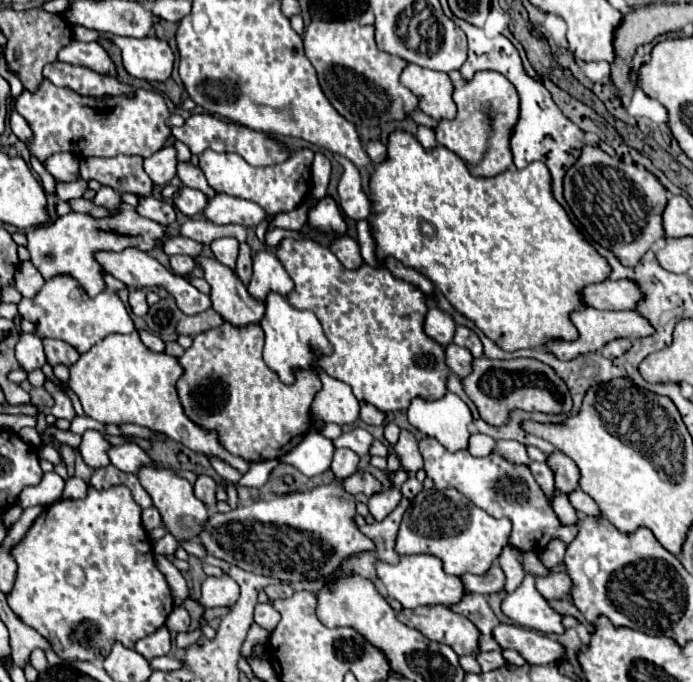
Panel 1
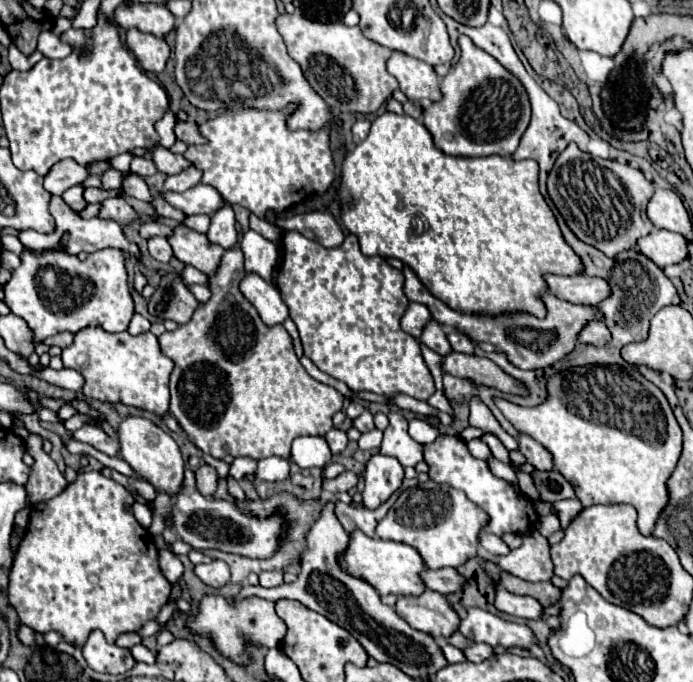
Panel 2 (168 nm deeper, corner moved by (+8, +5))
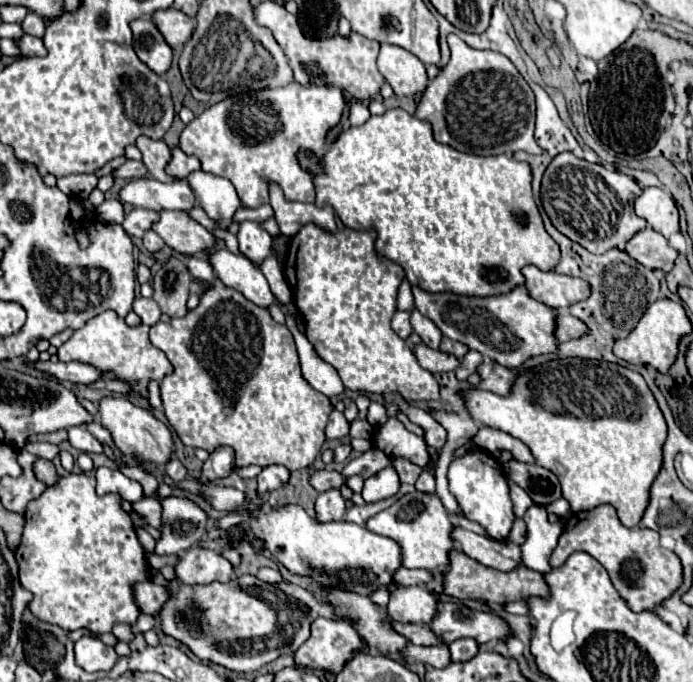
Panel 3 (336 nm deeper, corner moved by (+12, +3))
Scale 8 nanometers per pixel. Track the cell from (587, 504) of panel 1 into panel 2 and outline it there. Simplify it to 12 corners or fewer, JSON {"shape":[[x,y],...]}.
{"shape":[[556,470],[530,472],[542,502],[576,498]]}

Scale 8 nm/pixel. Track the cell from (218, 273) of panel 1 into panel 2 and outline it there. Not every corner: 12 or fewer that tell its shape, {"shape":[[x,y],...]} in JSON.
{"shape":[[186,224],[168,238],[174,256],[212,276],[224,248]]}

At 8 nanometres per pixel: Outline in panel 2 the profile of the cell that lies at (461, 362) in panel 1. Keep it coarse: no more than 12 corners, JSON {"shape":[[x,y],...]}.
{"shape":[[428,320],[420,342],[446,356],[452,352],[446,330]]}

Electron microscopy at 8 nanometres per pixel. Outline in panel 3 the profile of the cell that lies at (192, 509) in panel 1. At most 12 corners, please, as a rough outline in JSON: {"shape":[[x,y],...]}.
{"shape":[[126,398],[100,402],[102,426],[124,456],[164,466],[170,430]]}

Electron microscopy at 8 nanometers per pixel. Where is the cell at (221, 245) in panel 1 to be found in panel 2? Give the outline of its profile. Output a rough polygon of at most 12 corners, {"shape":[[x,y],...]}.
{"shape":[[230,204],[212,216],[208,238],[222,248],[236,244],[236,218]]}

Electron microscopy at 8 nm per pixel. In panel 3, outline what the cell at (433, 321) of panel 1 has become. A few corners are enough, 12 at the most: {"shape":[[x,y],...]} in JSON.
{"shape":[[398,310],[392,318],[392,330],[400,338],[412,334],[410,310]]}

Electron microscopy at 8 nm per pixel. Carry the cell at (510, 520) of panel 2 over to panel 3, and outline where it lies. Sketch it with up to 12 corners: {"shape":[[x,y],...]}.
{"shape":[[470,450],[448,468],[468,520],[506,540],[516,516],[500,462]]}

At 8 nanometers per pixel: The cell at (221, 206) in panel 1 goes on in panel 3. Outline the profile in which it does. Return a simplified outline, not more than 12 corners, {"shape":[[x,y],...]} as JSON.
{"shape":[[140,178],[120,190],[136,208],[192,210],[186,180]]}

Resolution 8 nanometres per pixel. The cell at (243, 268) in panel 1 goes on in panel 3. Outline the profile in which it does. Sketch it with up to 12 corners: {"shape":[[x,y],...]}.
{"shape":[[218,278],[150,342],[182,444],[308,468],[334,410]]}

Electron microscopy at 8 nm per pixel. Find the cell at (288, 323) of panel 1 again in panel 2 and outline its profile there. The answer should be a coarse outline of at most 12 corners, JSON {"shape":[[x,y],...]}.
{"shape":[[254,272],[240,292],[256,306],[266,326],[282,324],[288,306],[280,292]]}

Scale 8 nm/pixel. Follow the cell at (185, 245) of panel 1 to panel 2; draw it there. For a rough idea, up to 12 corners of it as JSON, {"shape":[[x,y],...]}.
{"shape":[[144,222],[140,226],[142,238],[170,236],[170,226],[156,222]]}

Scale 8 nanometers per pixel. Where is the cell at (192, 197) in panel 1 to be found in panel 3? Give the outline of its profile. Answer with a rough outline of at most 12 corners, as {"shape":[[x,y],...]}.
{"shape":[[178,146],[172,148],[172,160],[166,174],[184,180],[200,170],[196,156],[186,156]]}

